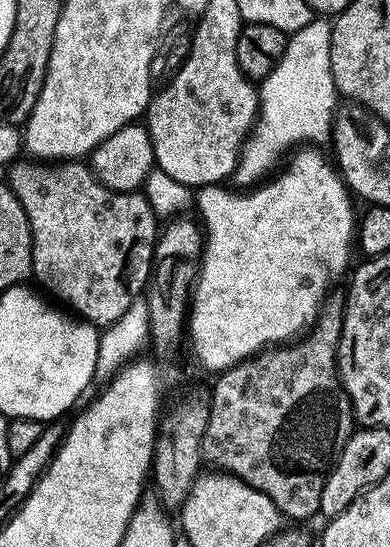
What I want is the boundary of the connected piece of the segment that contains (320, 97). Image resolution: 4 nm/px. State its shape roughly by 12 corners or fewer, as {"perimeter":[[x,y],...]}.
{"perimeter":[[330,28],[285,40],[258,87],[235,184],[257,184],[299,145],[331,138],[340,96]]}

